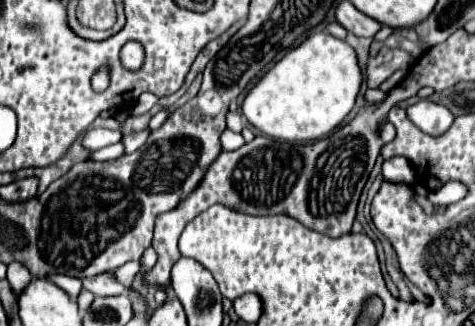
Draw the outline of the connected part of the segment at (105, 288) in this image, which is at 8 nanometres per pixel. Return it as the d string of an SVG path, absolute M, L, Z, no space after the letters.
M110 273L96 275L92 279L84 279L84 287L92 291L98 297L108 297L108 295L122 295L126 291L124 285L120 285Z

